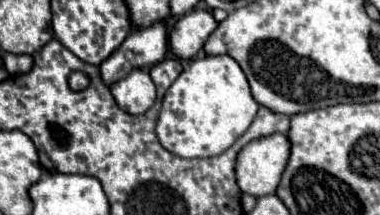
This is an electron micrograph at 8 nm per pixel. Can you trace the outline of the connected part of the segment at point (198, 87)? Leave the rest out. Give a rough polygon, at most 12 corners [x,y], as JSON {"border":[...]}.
{"border":[[204,56],[168,88],[156,126],[182,158],[228,150],[258,104],[240,64]]}

